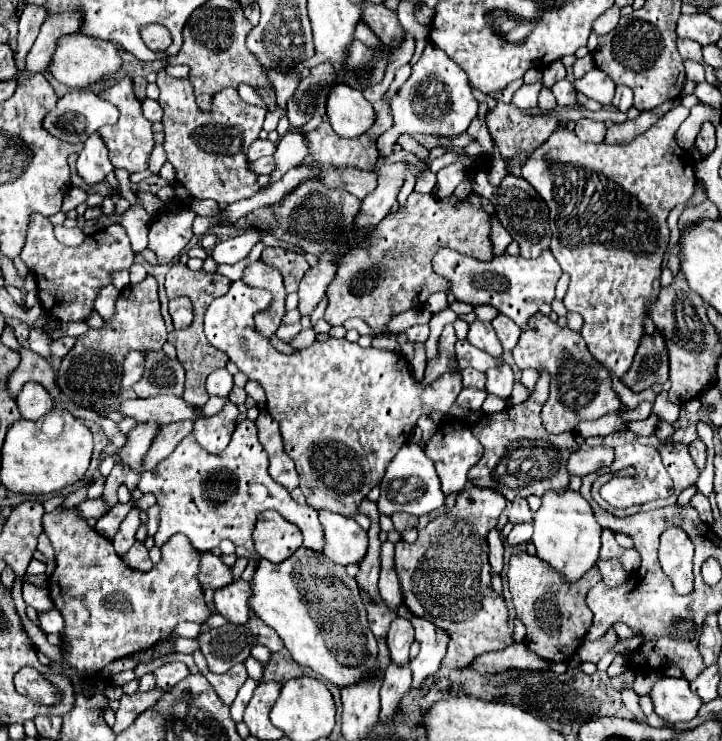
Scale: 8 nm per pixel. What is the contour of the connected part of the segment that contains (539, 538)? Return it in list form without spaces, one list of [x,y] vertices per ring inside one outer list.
[[[564,490],[564,494],[544,494],[542,506],[534,514],[534,534],[532,544],[536,546],[536,554],[548,562],[554,570],[564,574],[568,582],[576,582],[586,570],[590,570],[600,552],[600,534],[602,528],[592,514],[592,506],[582,498],[580,492]]]

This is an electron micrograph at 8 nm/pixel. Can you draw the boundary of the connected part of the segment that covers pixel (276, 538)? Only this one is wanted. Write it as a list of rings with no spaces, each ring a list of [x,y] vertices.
[[[266,510],[258,516],[254,528],[254,546],[262,558],[276,564],[286,560],[302,546],[302,534],[298,526],[286,522],[276,510]]]

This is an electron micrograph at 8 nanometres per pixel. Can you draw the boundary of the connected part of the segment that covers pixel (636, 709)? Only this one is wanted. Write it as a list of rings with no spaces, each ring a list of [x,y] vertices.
[[[624,690],[624,692],[622,692],[622,700],[624,700],[624,706],[626,706],[628,710],[632,710],[632,714],[636,716],[638,722],[646,722],[646,714],[642,712],[642,708],[640,708],[640,704],[638,704],[638,696],[634,694],[634,690]]]

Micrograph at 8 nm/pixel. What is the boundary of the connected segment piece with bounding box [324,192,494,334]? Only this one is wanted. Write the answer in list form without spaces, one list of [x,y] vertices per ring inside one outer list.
[[[412,192],[404,208],[388,214],[378,224],[378,230],[370,238],[366,238],[356,250],[352,250],[348,256],[344,256],[338,262],[336,278],[328,284],[326,290],[328,308],[324,320],[332,326],[342,326],[348,318],[362,318],[378,334],[378,330],[382,330],[390,322],[392,314],[410,310],[414,306],[424,306],[426,298],[434,292],[448,292],[448,282],[442,276],[438,276],[430,266],[430,260],[438,248],[450,246],[478,260],[490,260],[494,256],[490,230],[492,230],[490,216],[480,208],[472,208],[468,200],[456,200],[452,196],[444,200],[436,200],[436,198],[432,200],[430,194]]]

